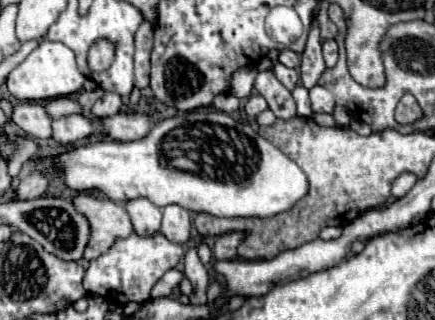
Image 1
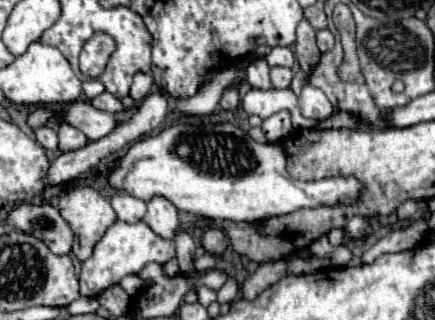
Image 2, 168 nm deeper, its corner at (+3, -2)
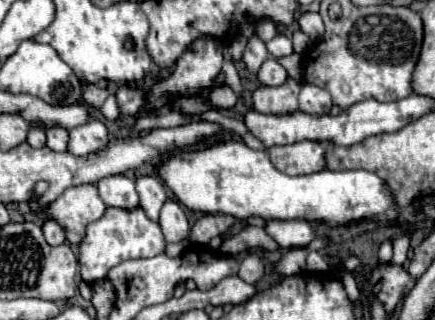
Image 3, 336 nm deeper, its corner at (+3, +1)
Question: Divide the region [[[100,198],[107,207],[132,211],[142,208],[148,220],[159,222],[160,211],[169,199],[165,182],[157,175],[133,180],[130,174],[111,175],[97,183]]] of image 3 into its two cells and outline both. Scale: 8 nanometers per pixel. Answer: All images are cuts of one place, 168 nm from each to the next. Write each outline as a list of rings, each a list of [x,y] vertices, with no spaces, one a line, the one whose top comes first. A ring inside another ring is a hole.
[[[130,174],[111,175],[97,183],[100,198],[107,207],[132,211],[140,208],[140,199],[136,191],[135,180]]]
[[[145,175],[135,180],[136,191],[140,199],[140,208],[148,220],[159,222],[160,211],[169,199],[165,182],[157,175]]]

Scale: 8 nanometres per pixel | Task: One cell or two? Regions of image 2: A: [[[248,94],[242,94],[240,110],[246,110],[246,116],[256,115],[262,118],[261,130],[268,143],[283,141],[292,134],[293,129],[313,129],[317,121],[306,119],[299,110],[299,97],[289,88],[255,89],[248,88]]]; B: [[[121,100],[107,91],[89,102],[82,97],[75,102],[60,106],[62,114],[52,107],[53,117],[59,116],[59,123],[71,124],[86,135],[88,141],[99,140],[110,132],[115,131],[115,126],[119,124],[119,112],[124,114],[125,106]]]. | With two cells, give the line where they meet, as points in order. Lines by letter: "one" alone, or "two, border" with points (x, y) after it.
A: two, border (263, 121), (270, 115), (285, 110), (289, 115), (293, 128)
B: two, border (90, 102), (93, 107), (109, 111), (117, 116)

